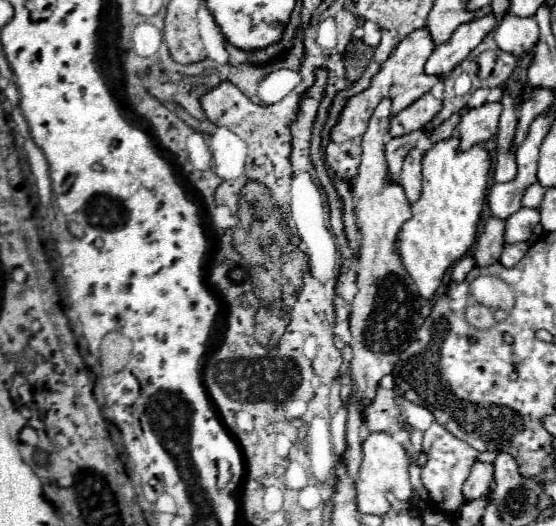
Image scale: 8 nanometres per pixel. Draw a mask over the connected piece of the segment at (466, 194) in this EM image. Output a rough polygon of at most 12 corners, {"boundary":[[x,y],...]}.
{"boundary":[[489,149],[423,155],[397,253],[425,299],[475,243]]}

